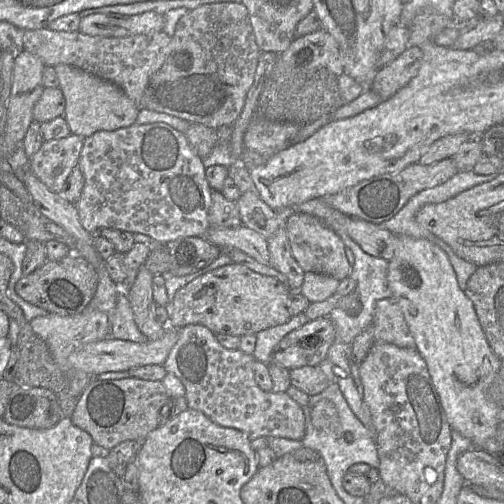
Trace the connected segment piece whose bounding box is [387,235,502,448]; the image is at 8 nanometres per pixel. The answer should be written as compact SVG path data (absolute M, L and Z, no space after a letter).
M397 235L397 246L388 261L388 286L397 300L417 351L427 364L433 385L439 395L452 430L468 438L474 448L482 448L496 430L499 405L491 397L491 386L499 372L501 359L490 347L472 301L459 287L447 254L436 244L409 235Z

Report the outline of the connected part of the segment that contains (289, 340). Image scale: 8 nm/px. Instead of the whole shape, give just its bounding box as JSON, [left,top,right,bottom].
[270,317,335,369]

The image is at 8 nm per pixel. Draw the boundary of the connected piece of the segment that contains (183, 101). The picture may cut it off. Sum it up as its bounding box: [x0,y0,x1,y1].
[141,2,261,128]

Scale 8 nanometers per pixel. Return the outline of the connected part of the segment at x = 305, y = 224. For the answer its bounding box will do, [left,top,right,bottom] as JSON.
[286,212,351,281]

